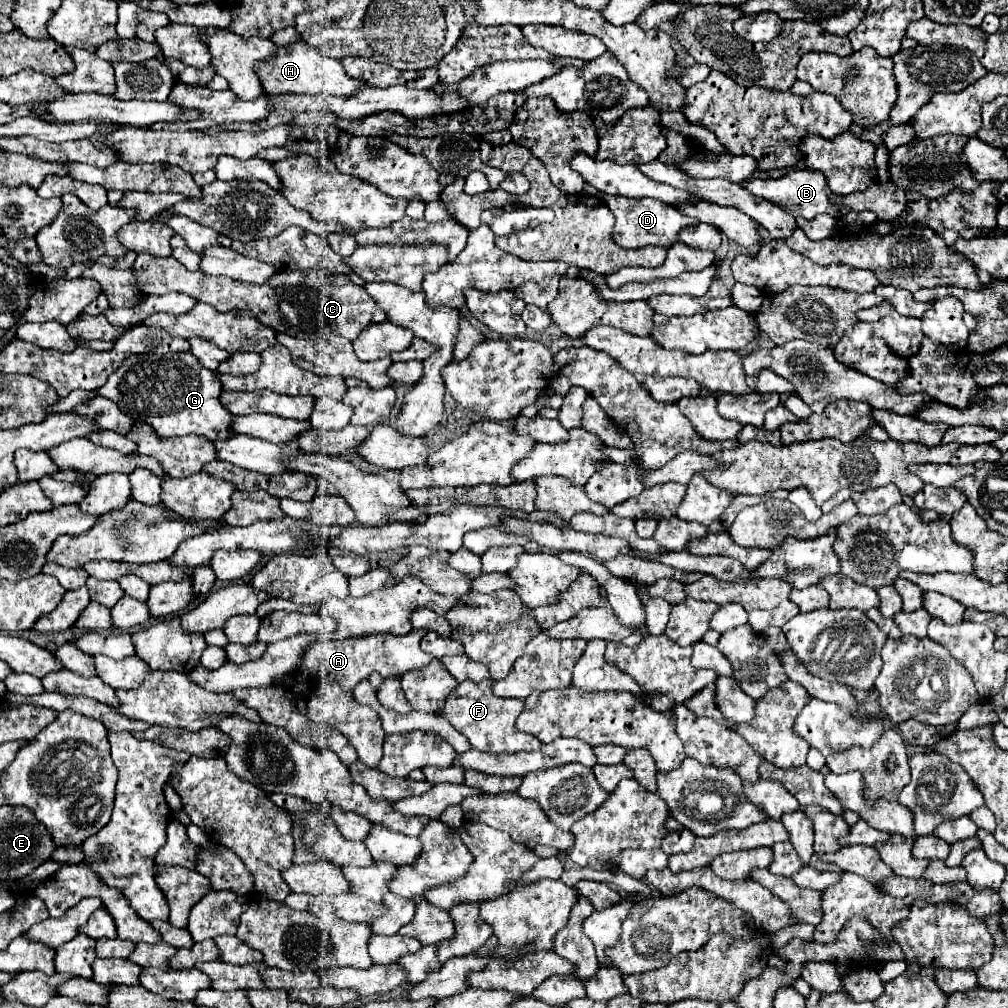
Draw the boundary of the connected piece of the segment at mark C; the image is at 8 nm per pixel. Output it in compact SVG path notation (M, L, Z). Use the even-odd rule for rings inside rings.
M138 254L134 262L136 284L144 294L168 294L184 292L198 302L210 304L220 312L230 312L236 308L248 308L264 326L276 332L298 336L306 340L316 340L328 334L340 334L354 340L364 328L376 322L386 322L386 312L362 290L362 286L352 284L344 274L326 274L324 270L294 270L276 272L262 286L236 282L224 276L208 276L202 272L190 272L176 258L158 258L152 254ZM282 304L282 312L280 312Z

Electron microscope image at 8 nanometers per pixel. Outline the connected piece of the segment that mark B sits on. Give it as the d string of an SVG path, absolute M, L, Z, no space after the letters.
M794 170L794 172L788 172L784 174L782 178L766 178L766 180L760 180L760 178L752 178L746 188L754 194L754 196L760 196L764 200L770 200L772 204L780 206L782 210L786 210L788 214L792 214L794 218L802 216L802 218L808 218L812 220L814 216L826 212L826 206L830 204L836 204L836 198L841 198L830 190L826 183L826 176L818 170Z

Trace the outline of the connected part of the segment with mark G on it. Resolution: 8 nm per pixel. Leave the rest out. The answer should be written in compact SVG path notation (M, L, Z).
M192 352L178 354L136 354L128 358L108 382L94 394L84 390L74 390L70 396L60 398L56 404L48 406L46 412L58 414L68 412L72 406L78 406L80 400L88 396L104 396L120 406L124 414L134 418L140 424L150 424L160 436L186 436L200 434L208 436L212 442L230 438L232 414L220 404L222 386L216 378L216 372L204 368Z

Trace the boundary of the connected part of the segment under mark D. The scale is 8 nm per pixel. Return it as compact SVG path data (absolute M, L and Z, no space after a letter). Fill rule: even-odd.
M604 196L606 206L612 210L616 216L616 226L614 226L614 242L622 248L642 248L642 246L672 246L676 242L676 234L684 226L694 226L696 220L688 218L686 214L680 214L676 206L668 206L660 200L654 198L620 198L620 196Z

